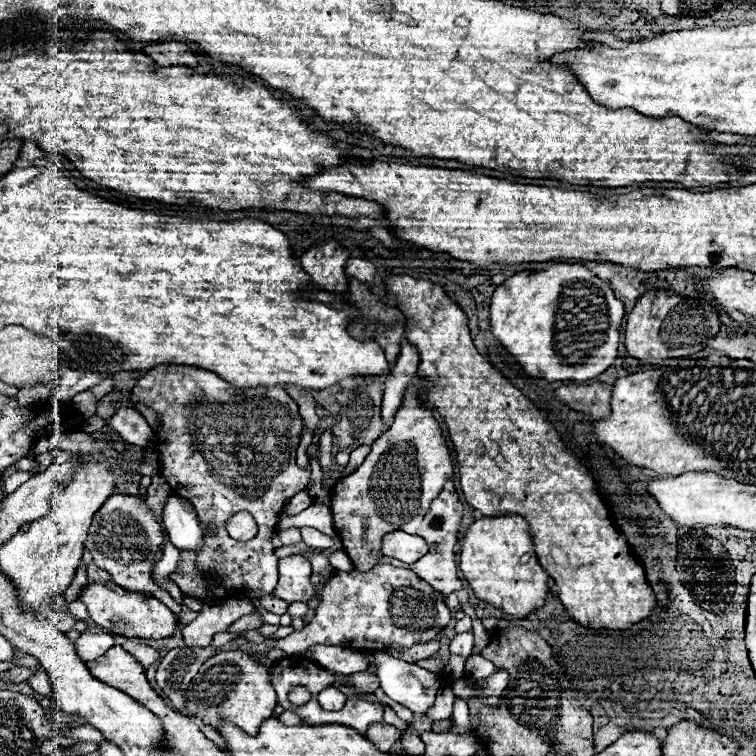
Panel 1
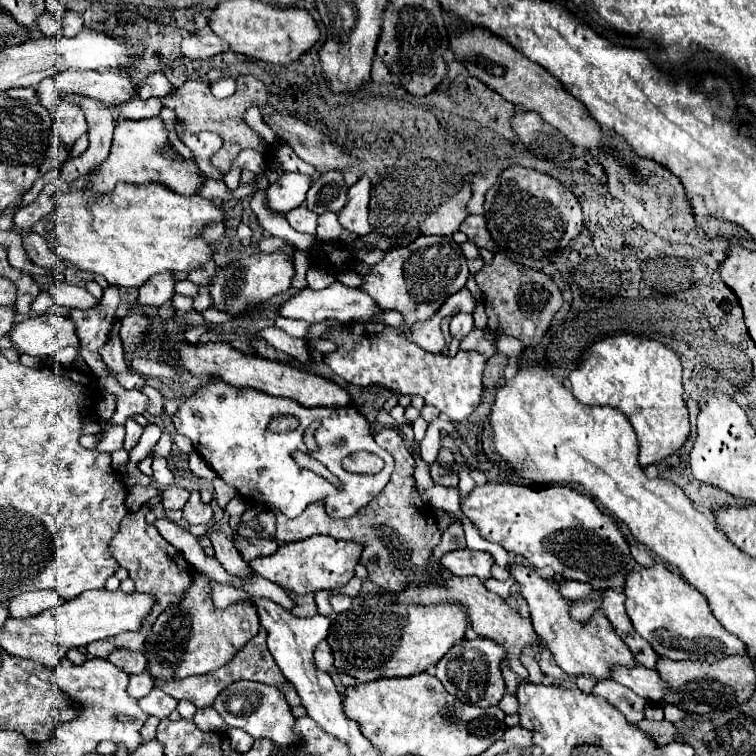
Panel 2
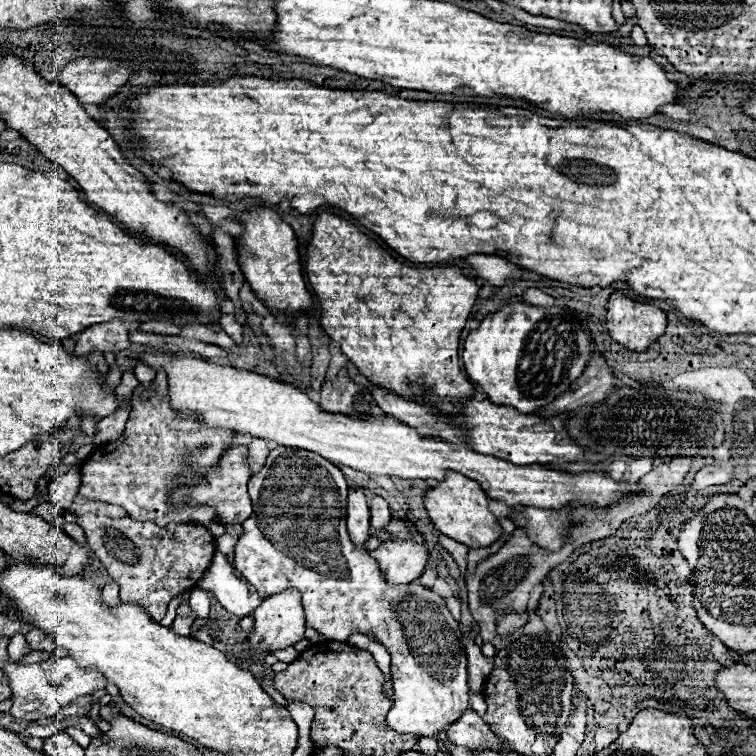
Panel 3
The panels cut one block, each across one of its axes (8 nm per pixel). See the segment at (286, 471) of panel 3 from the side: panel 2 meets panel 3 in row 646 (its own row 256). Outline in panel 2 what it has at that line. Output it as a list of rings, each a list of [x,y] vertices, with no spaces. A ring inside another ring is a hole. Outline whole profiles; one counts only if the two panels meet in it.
[[[420,236],[410,246],[386,252],[384,260],[364,276],[360,288],[376,298],[382,310],[400,310],[406,318],[404,324],[412,326],[418,320],[428,320],[444,298],[466,286],[468,266],[466,256],[460,252],[460,246],[448,236]]]

